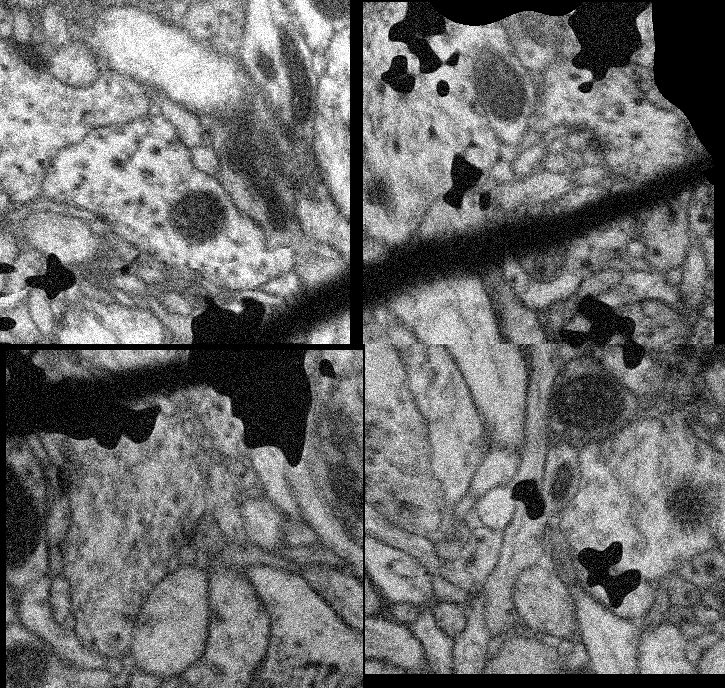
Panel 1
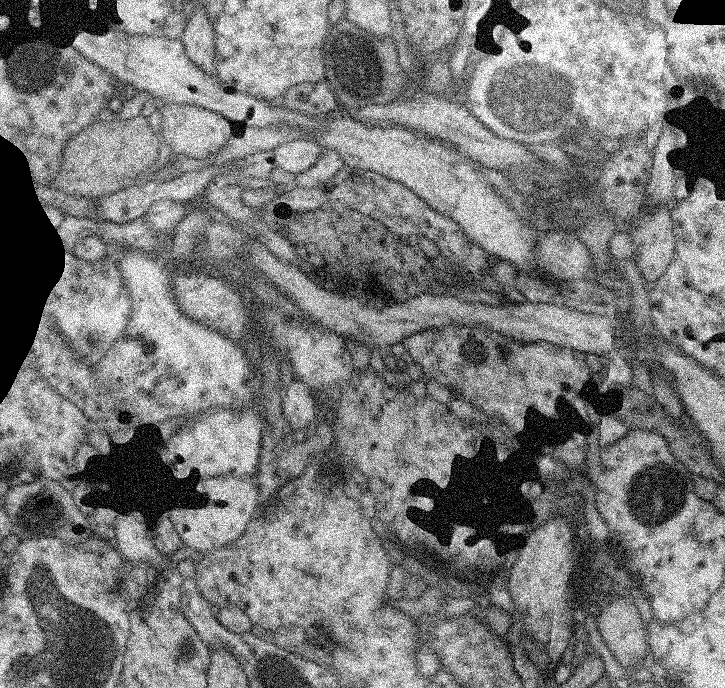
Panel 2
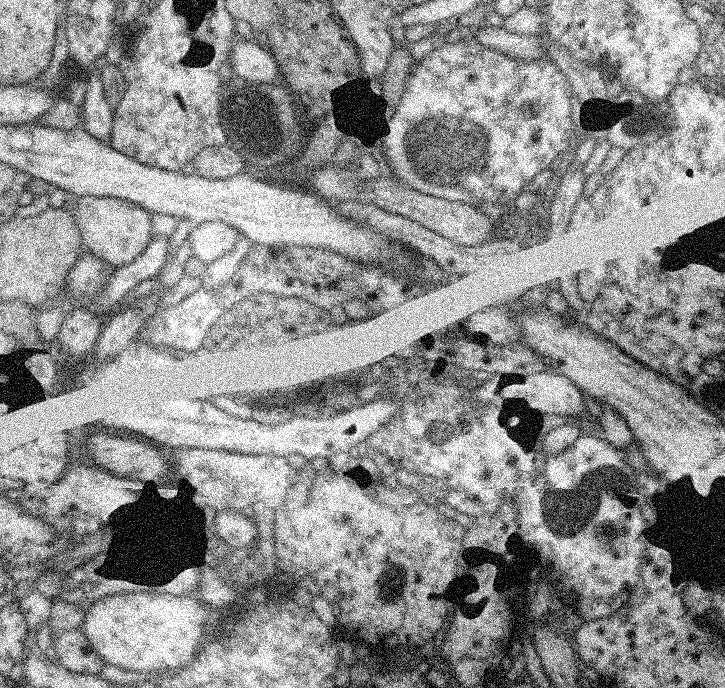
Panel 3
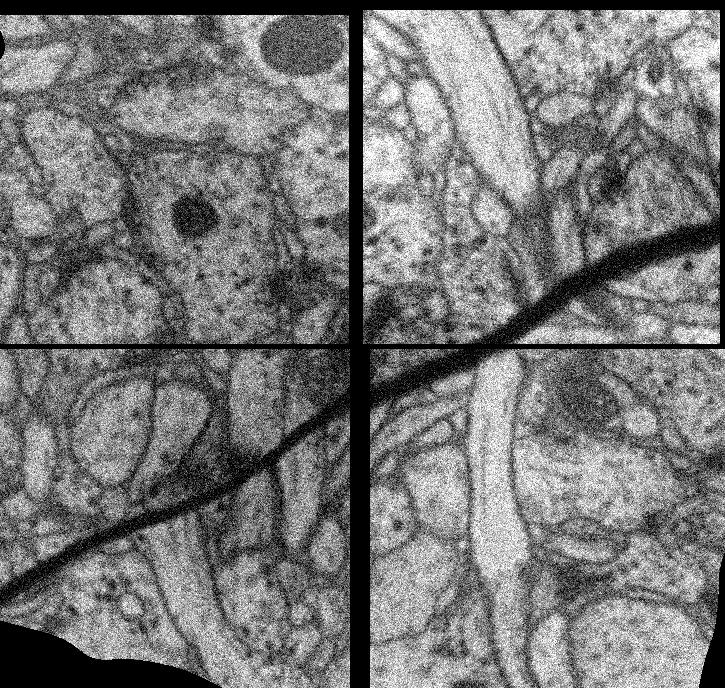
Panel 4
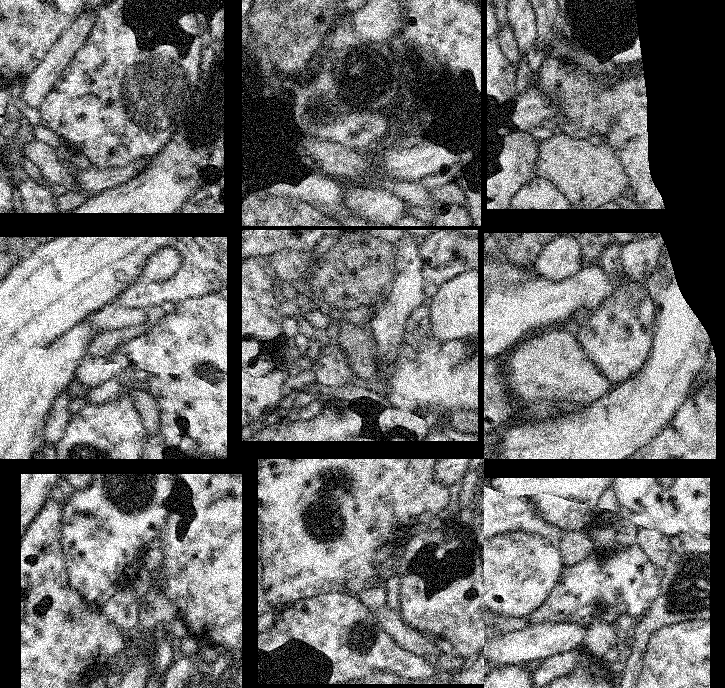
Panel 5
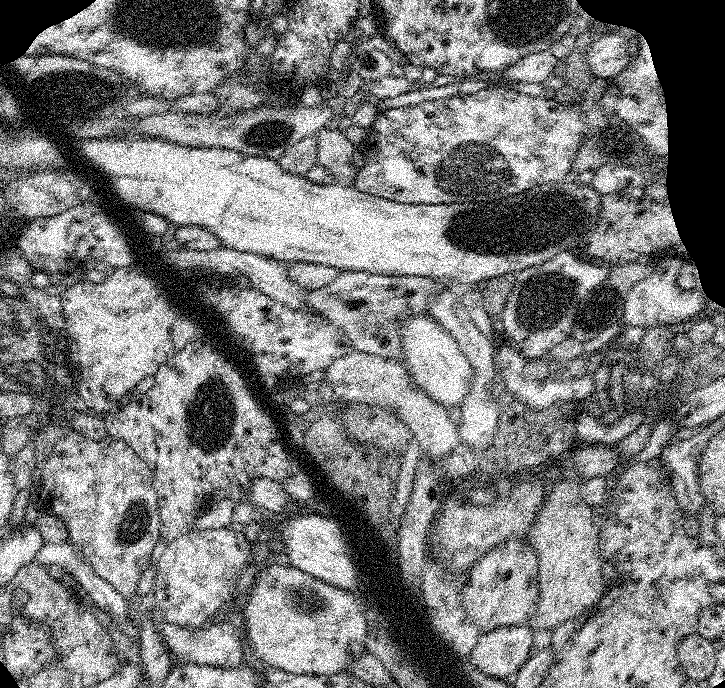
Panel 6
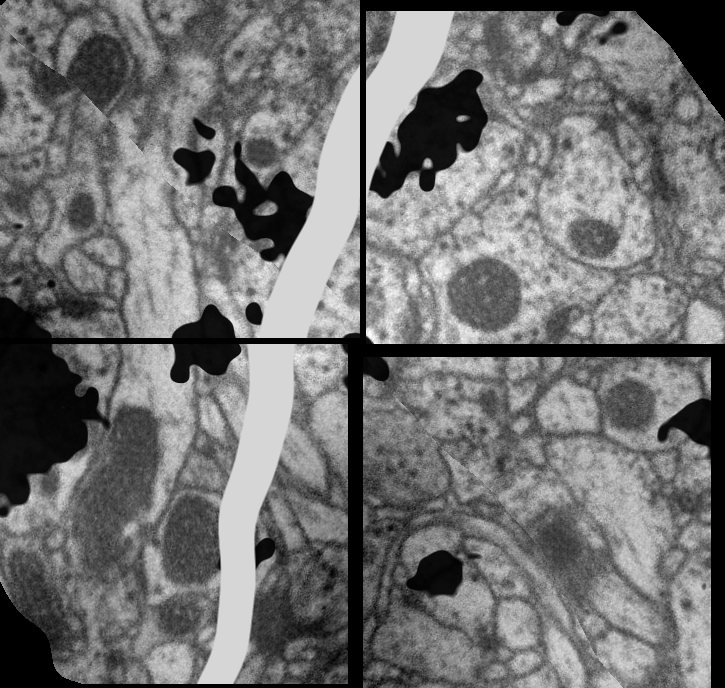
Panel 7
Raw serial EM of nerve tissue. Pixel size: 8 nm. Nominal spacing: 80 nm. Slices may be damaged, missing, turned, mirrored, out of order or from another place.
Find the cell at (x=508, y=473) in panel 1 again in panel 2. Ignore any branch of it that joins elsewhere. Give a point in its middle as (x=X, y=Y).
(x=330, y=163)

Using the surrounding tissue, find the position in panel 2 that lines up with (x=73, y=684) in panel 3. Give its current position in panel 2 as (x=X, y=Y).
(x=159, y=562)

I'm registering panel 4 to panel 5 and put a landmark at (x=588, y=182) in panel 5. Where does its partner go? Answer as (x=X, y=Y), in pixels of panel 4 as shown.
(x=397, y=587)

